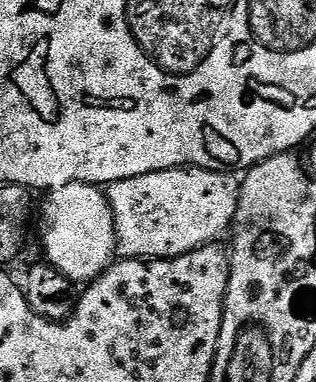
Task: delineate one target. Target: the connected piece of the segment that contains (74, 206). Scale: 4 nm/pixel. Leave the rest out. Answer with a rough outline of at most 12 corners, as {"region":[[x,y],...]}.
{"region":[[94,184],[42,200],[46,263],[75,286],[117,256],[115,219]]}

